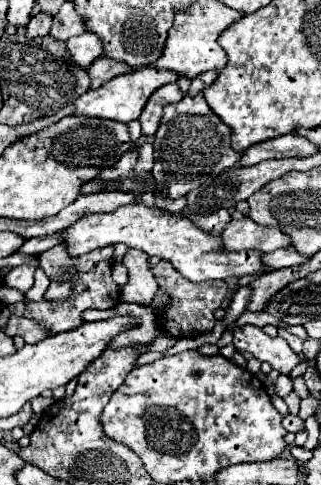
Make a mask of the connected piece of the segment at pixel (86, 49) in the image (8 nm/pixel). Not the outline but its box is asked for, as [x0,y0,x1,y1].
[67,32,103,68]

